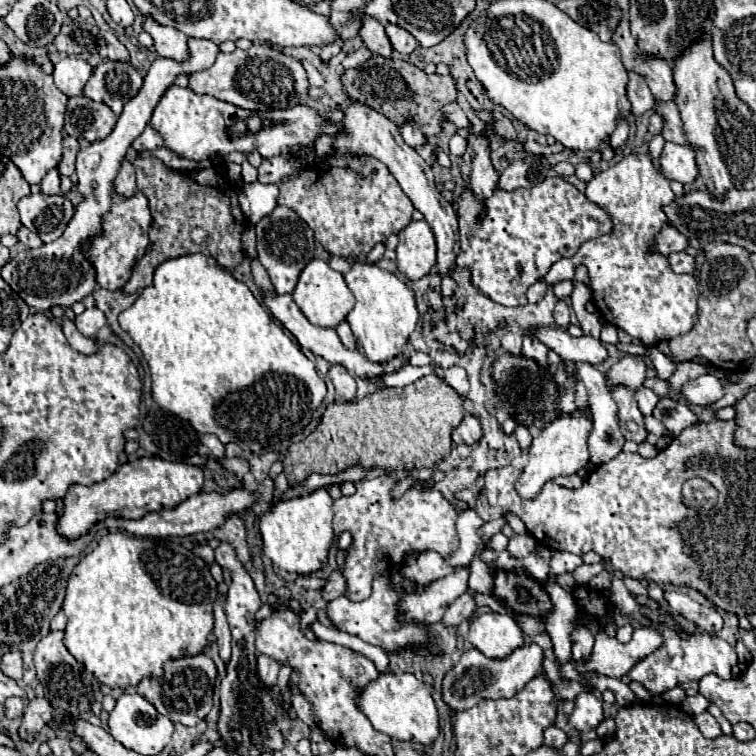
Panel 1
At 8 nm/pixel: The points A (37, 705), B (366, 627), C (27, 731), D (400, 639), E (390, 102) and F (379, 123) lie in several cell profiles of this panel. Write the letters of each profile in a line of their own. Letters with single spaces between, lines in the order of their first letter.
A C
B D
E
F

